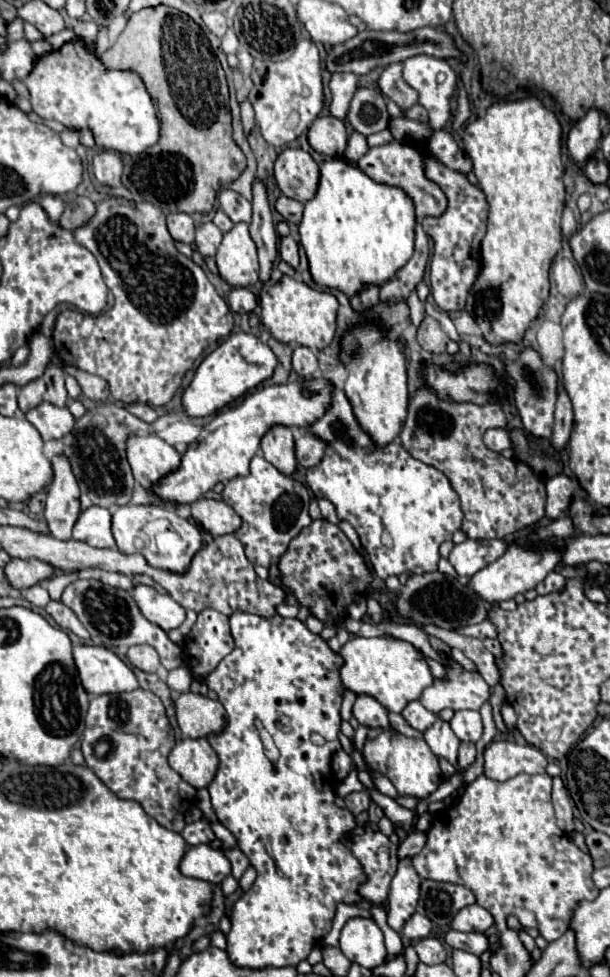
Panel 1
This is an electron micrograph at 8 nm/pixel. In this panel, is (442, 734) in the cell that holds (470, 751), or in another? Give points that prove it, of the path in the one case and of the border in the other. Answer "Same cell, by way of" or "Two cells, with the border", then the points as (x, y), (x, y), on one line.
Two cells, with the border (457, 767), (458, 752), (461, 741)

